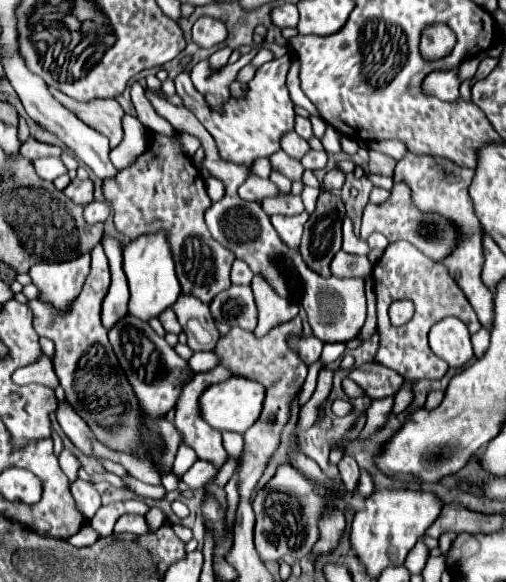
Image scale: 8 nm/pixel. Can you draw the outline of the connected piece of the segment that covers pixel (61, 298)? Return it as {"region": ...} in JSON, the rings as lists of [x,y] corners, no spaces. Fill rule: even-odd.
{"region":[[[80,255],[66,263],[40,263],[34,265],[28,275],[40,289],[38,299],[50,303],[58,311],[66,311],[82,291],[82,285],[90,271],[90,255]]]}

